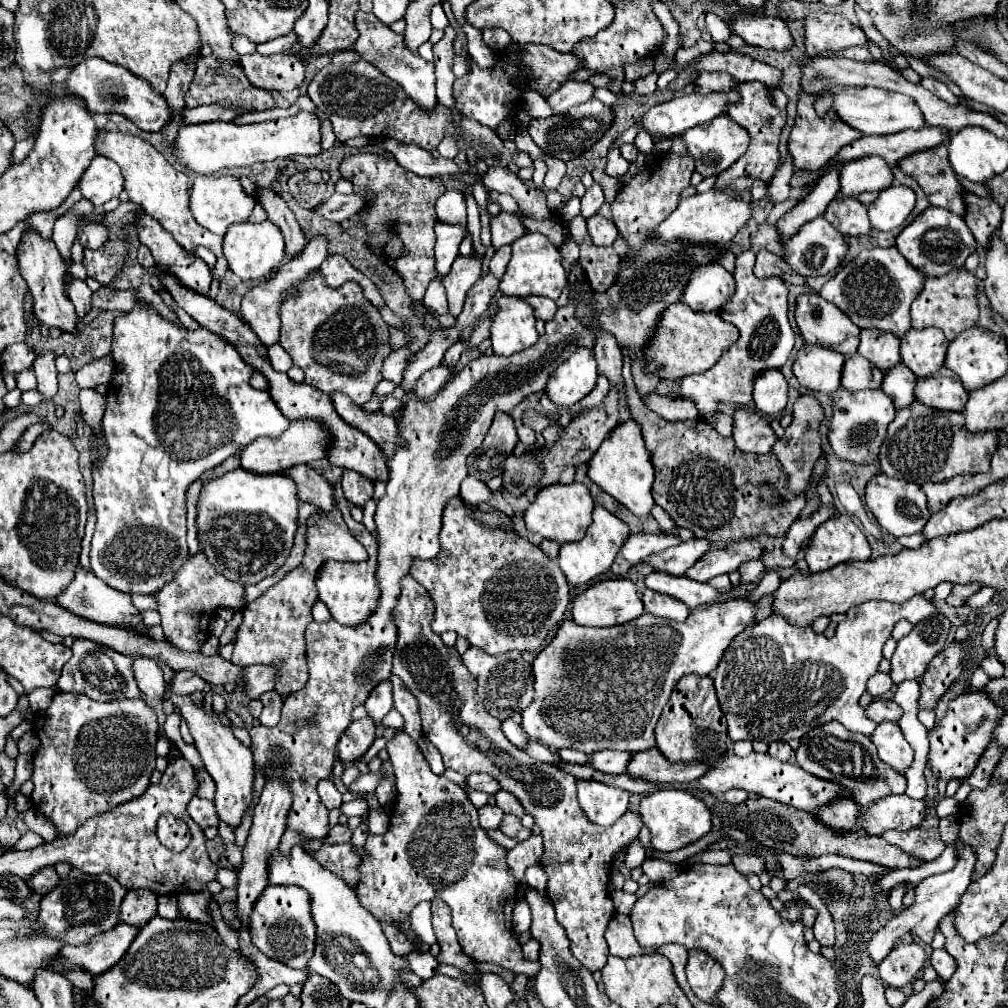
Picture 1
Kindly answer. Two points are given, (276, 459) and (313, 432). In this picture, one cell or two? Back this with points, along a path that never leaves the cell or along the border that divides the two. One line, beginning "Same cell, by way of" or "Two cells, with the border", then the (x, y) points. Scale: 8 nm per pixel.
Same cell, by way of (295, 453)

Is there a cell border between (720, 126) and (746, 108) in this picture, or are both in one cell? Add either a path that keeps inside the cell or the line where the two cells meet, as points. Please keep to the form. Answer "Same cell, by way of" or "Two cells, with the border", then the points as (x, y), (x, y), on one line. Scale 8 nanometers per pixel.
Two cells, with the border (733, 164), (747, 152), (751, 136), (746, 129), (735, 123), (731, 116), (727, 114)

